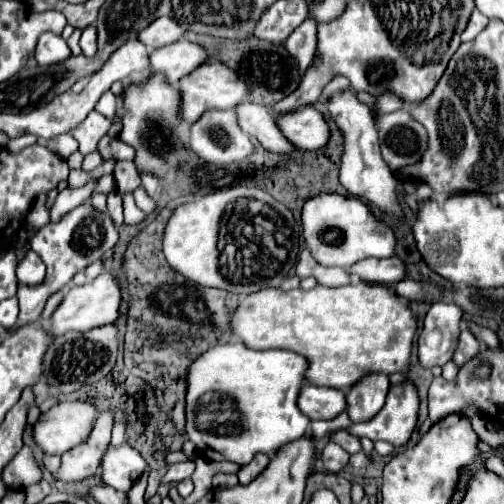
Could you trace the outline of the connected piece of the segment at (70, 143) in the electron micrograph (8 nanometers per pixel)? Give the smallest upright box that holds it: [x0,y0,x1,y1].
[43,134,78,158]

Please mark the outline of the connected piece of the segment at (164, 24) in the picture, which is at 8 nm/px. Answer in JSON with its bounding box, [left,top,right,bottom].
[136,17,182,49]

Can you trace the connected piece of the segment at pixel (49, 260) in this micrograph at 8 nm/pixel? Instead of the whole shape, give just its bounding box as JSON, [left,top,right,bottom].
[8,203,118,333]

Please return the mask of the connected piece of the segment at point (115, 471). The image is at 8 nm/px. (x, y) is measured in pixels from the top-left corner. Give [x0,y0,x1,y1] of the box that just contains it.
[102,443,148,495]

